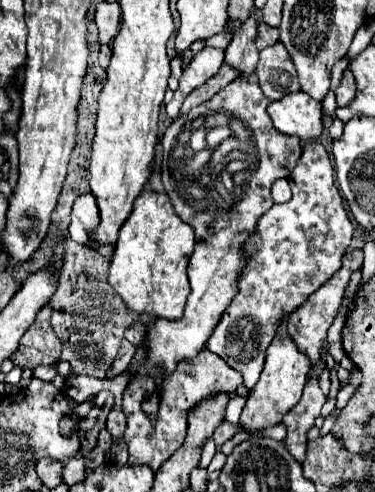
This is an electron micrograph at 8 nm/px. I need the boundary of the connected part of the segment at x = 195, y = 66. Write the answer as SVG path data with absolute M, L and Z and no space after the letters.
M207 46L207 48L203 48L199 54L195 54L195 56L189 60L189 64L183 68L183 74L181 74L181 78L179 78L179 88L175 90L173 100L165 106L169 118L175 118L175 116L179 114L185 96L187 96L193 88L201 86L207 78L211 78L213 74L217 74L219 66L223 66L223 62L225 62L223 54L225 54L223 50L219 50L219 48L209 48L209 46Z

